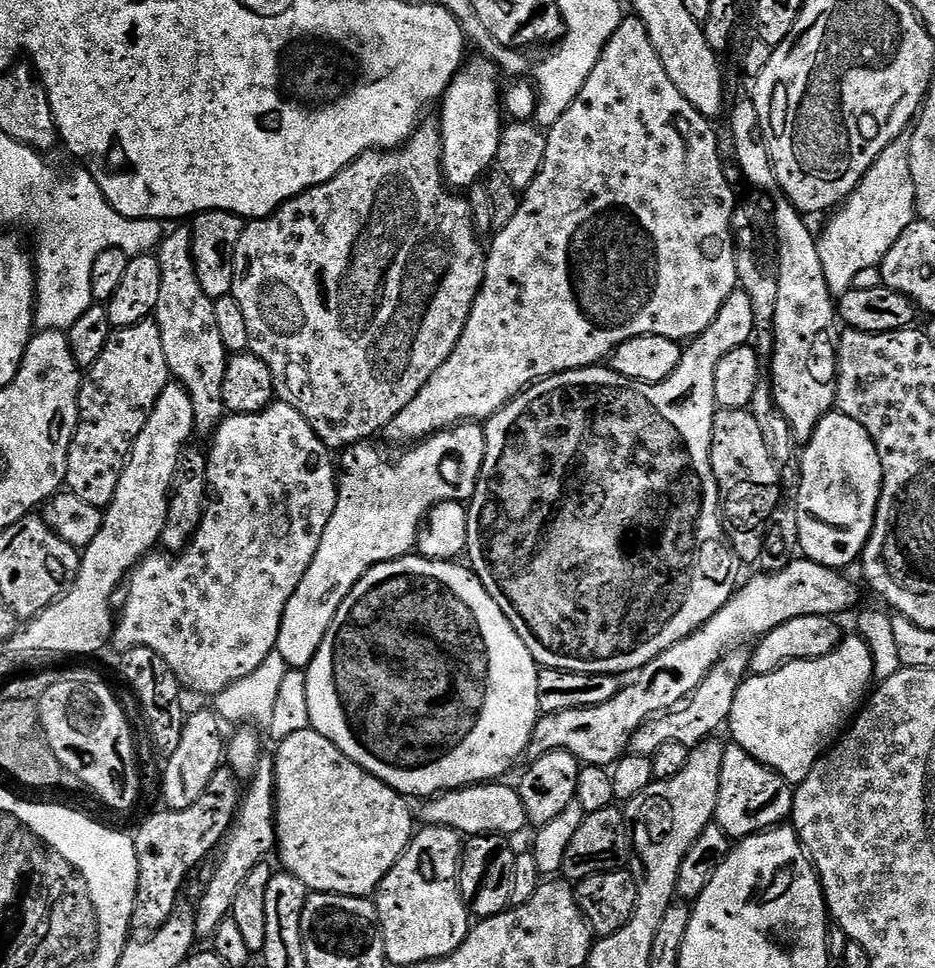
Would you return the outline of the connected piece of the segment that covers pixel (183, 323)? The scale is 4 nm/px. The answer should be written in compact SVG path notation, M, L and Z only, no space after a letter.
M176 226L161 240L158 259L162 270L162 290L158 293L158 306L154 319L162 330L162 351L166 354L166 366L171 379L181 384L190 394L194 406L195 435L211 437L226 413L222 402L222 378L226 378L229 352L222 346L218 325L214 318L212 299L198 282L198 270L194 270L192 257L192 229Z

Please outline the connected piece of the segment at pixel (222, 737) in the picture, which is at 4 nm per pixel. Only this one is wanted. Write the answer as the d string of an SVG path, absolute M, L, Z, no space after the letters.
M215 711L187 713L178 750L166 757L165 764L168 765L164 768L164 781L160 784L165 809L186 810L186 806L198 802L198 798L206 794L206 786L210 786L214 774L226 760L226 732L223 730L222 721Z

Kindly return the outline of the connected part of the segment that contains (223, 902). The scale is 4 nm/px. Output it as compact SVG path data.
M262 758L256 767L256 773L247 781L242 792L240 808L236 818L225 836L219 849L220 861L212 874L200 901L194 904L196 914L196 935L200 938L211 938L218 930L218 925L230 915L234 906L234 897L242 887L242 881L254 870L254 866L265 863L268 855L273 855L276 847L276 761Z

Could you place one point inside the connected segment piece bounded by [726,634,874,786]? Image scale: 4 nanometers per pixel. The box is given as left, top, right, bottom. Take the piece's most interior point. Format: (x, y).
(787, 720)

